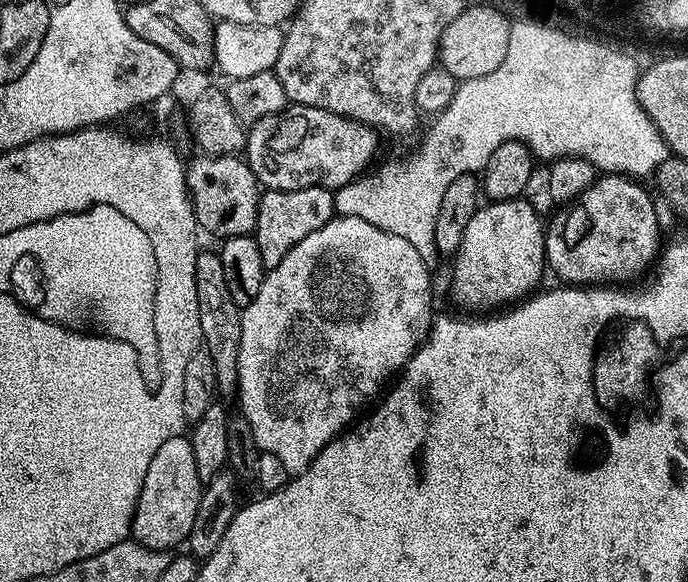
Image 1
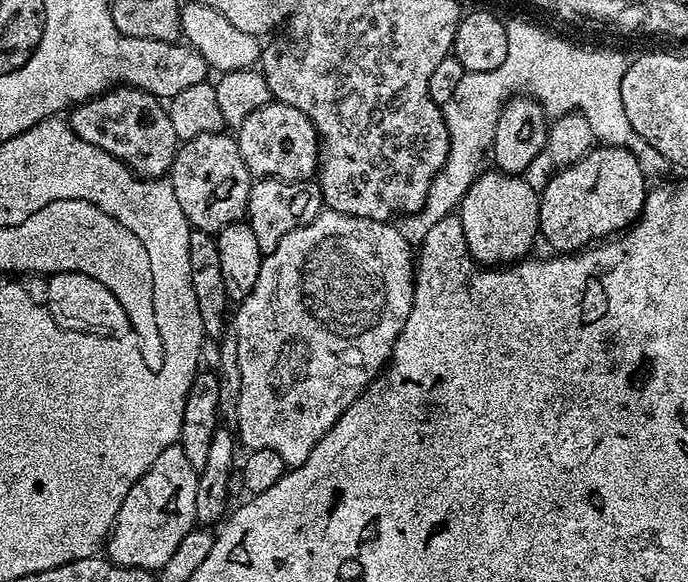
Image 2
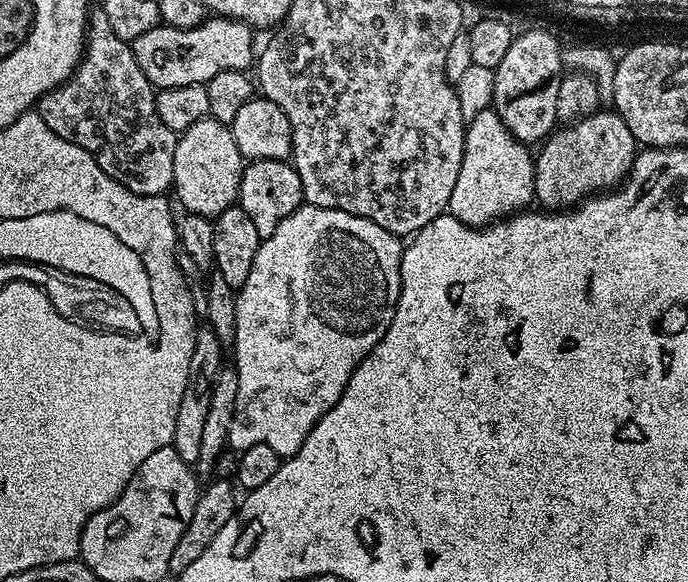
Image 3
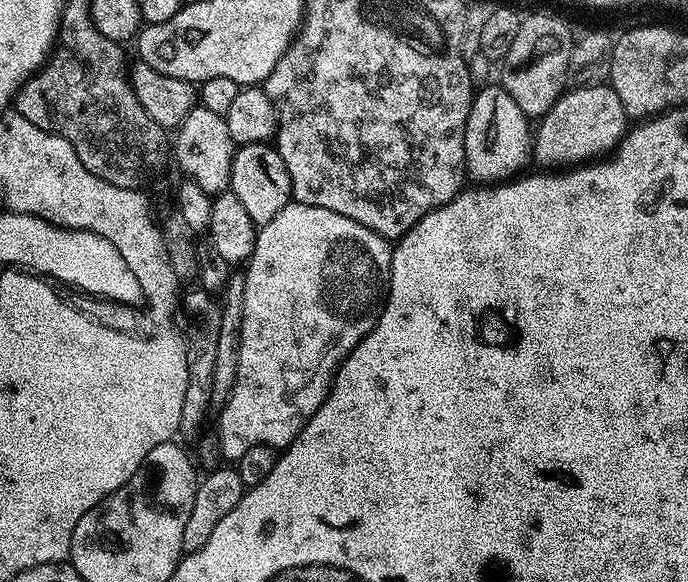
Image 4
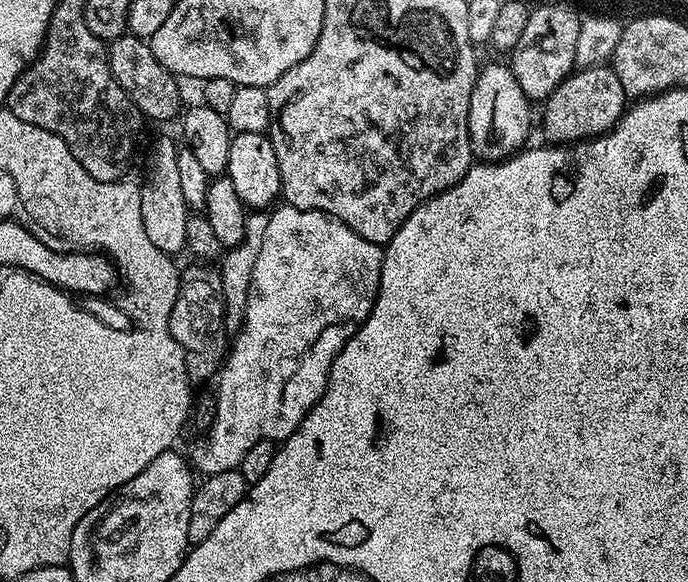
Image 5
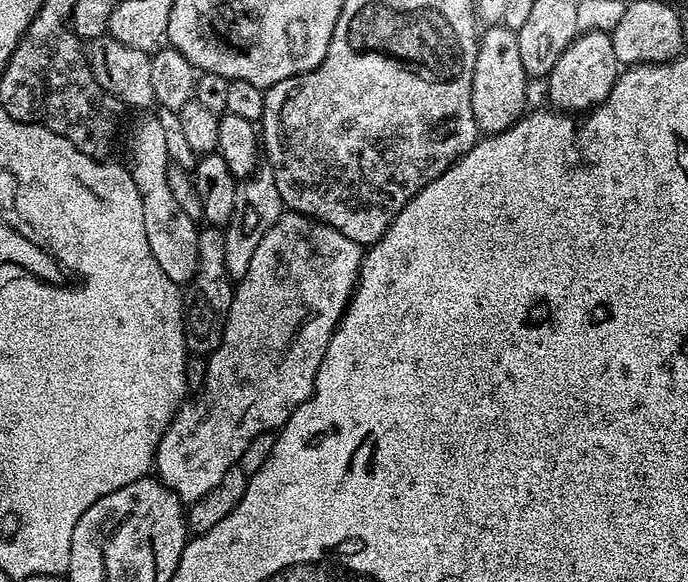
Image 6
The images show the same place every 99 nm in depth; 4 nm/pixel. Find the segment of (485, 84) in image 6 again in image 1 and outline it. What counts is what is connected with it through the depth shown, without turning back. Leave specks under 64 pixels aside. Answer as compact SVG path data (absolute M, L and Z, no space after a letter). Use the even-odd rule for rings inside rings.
M528 198L481 203L466 222L464 237L454 253L453 298L462 307L472 308L468 310L496 310L533 295L541 287L544 272L546 276L545 231L545 221L540 221Z

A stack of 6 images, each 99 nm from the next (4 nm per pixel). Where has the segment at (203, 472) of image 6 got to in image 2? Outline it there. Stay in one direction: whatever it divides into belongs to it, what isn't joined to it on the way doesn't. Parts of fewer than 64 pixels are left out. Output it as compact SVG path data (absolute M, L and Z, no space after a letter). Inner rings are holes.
M325 210L306 226L298 230L290 230L274 250L267 253L262 262L262 270L258 270L258 282L254 282L254 290L245 300L239 301L236 312L236 329L234 335L238 342L238 370L242 370L242 390L238 398L238 418L235 429L238 440L245 449L265 448L274 450L289 468L299 468L310 458L310 450L318 446L318 442L342 418L342 414L358 397L364 393L368 384L385 371L392 347L396 345L398 334L402 334L402 326L406 326L406 318L410 318L410 310L416 293L416 264L414 263L414 248L407 236L395 223L383 220L367 220L357 216L347 216L341 212Z

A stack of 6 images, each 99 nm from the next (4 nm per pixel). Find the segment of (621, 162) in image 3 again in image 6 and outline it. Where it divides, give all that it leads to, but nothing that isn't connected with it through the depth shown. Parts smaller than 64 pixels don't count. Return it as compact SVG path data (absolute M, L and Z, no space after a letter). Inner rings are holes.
M580 32L576 39L570 42L570 46L566 46L566 50L562 50L562 58L558 58L558 62L554 62L554 70L550 70L550 74L546 78L548 81L548 104L564 114L587 113L606 99L610 90L616 85L616 78L621 71L621 65L617 64L614 58L614 46L609 33Z

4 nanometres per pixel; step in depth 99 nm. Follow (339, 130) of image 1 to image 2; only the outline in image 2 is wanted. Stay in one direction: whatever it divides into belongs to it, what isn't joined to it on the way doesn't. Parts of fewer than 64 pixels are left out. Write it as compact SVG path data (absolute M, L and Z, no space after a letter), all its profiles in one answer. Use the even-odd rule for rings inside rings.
M273 100L254 110L236 129L242 160L254 178L284 181L311 179L319 169L320 143L313 123L300 110Z

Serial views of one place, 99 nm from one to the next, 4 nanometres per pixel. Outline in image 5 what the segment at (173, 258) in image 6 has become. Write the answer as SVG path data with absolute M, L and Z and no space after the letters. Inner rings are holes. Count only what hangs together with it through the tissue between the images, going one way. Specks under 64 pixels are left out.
M160 140L153 146L152 153L148 156L148 173L139 189L142 226L150 237L150 242L154 242L158 250L169 254L181 251L186 242L186 222L190 210L186 206L186 198L182 198L182 178L178 174L178 144L172 140Z

